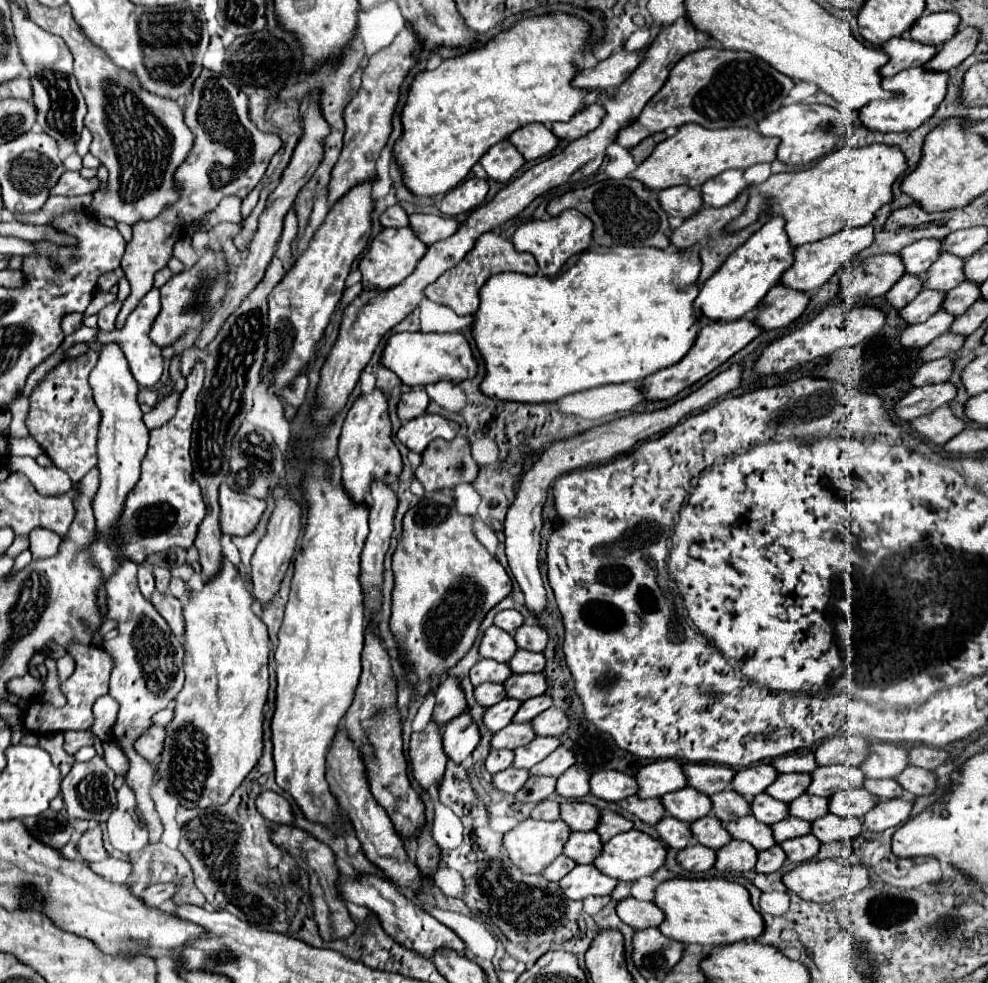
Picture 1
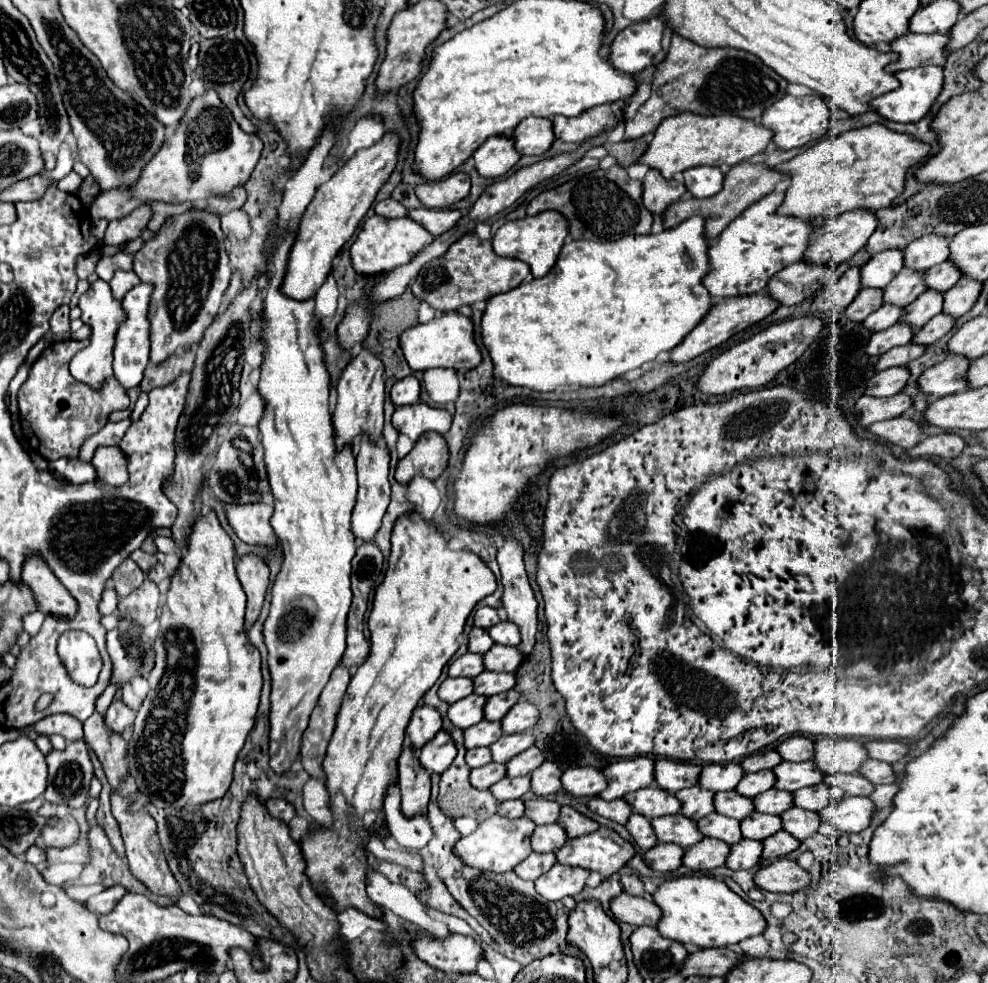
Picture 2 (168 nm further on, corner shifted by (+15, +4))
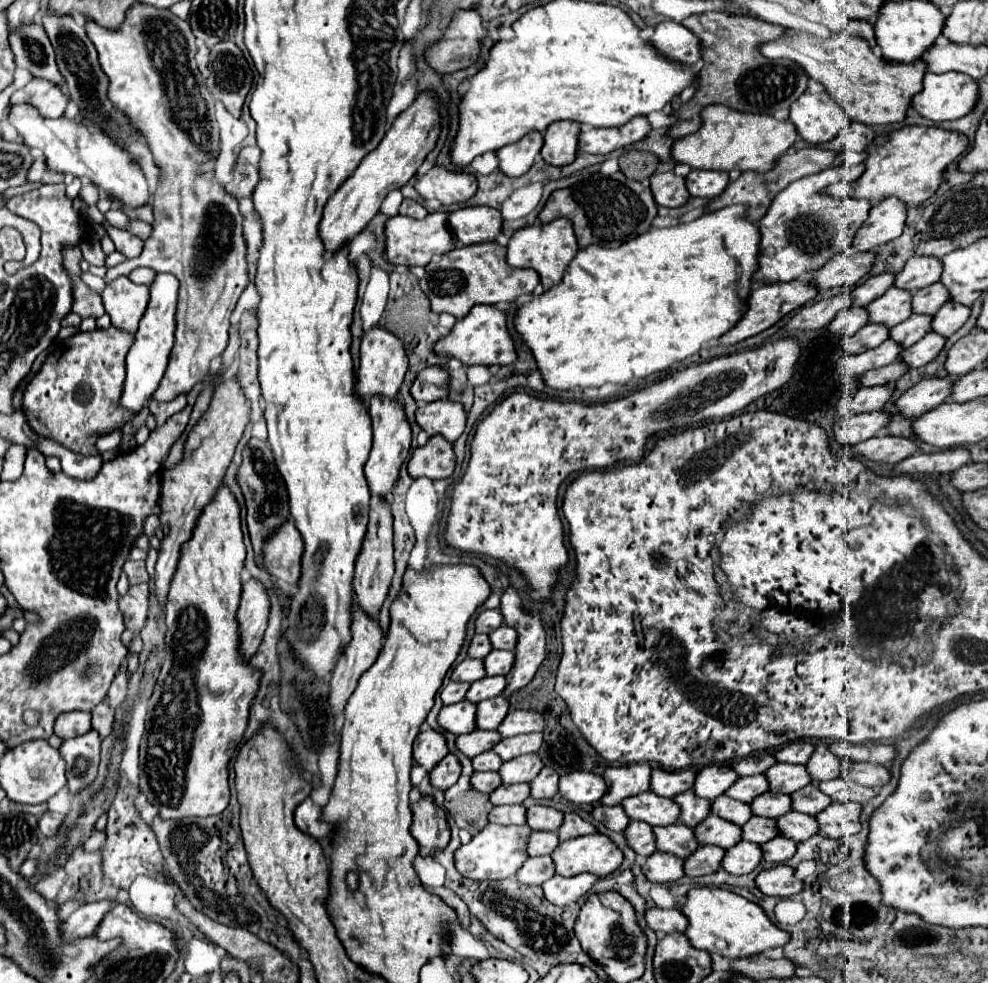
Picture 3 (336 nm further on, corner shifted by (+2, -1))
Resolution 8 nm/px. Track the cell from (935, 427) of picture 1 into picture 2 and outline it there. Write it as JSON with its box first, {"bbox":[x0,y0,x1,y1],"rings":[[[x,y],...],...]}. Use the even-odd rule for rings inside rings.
{"bbox":[870,416,924,448],"rings":[[[908,416],[876,422],[870,426],[870,432],[886,438],[892,444],[900,444],[902,448],[912,448],[924,438],[924,426]]]}

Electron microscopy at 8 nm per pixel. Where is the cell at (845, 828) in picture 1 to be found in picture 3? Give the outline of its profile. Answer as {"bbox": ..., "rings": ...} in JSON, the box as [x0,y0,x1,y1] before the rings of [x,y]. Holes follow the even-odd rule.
{"bbox":[777,811,817,843],"rings":[[[789,811],[785,813],[785,817],[777,819],[777,829],[783,837],[801,843],[805,839],[809,839],[811,835],[817,833],[817,821],[811,815],[805,813],[797,813],[797,811]]]}

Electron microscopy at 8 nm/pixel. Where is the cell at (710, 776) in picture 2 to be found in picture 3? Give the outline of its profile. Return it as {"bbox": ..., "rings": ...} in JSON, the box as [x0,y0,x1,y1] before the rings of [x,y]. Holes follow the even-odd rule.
{"bbox":[693,763,739,801],"rings":[[[727,763],[707,765],[697,773],[693,791],[697,793],[697,797],[713,801],[719,795],[723,795],[737,779],[739,779],[739,775]]]}

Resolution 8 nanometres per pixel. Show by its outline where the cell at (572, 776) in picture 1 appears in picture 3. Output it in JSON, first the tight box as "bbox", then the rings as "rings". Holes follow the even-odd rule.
{"bbox":[529,767,559,799],"rings":[[[543,767],[539,775],[529,783],[531,799],[551,799],[557,793],[557,783],[559,783],[559,775],[553,769]]]}

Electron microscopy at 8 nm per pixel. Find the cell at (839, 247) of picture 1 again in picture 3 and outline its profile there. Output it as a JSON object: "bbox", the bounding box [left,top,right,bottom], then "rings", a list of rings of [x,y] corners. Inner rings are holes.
{"bbox":[853,197,907,251],"rings":[[[887,197],[873,205],[869,219],[855,235],[853,247],[859,251],[871,251],[887,241],[897,239],[903,233],[907,219],[907,205],[897,197]]]}

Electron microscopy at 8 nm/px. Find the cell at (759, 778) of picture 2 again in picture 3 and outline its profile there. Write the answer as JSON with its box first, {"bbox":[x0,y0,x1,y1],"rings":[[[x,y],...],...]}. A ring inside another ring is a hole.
{"bbox":[725,775,769,803],"rings":[[[753,775],[753,777],[739,777],[739,781],[735,781],[735,785],[731,785],[725,791],[725,795],[741,803],[751,803],[757,795],[765,791],[769,791],[769,783],[765,775]]]}

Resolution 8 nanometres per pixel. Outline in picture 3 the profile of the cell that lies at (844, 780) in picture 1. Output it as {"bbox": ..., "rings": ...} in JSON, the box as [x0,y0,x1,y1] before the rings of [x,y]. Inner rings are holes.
{"bbox":[765,763,811,795],"rings":[[[775,763],[765,771],[765,777],[769,781],[769,791],[787,795],[811,783],[811,777],[803,765],[789,765],[789,763]]]}

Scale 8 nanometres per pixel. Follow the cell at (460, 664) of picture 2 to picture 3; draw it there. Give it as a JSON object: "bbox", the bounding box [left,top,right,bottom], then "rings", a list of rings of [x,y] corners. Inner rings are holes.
{"bbox":[451,659,485,681],"rings":[[[465,659],[459,665],[453,667],[451,671],[451,681],[479,681],[481,677],[485,677],[485,669],[483,669],[483,661],[481,659]]]}

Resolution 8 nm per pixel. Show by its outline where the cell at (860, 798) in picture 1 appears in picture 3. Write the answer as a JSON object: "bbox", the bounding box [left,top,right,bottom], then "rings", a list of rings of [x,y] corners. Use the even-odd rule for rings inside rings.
{"bbox":[791,785,831,815],"rings":[[[807,785],[805,789],[797,789],[797,793],[791,793],[791,809],[805,813],[805,815],[817,815],[821,809],[825,809],[831,799],[825,797],[825,793],[819,791],[817,785]]]}

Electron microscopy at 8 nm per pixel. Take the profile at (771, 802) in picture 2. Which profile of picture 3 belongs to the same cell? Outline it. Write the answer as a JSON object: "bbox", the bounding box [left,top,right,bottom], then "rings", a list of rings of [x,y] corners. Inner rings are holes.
{"bbox":[749,791,791,819],"rings":[[[771,791],[763,793],[761,797],[755,797],[749,807],[751,807],[753,815],[771,817],[771,819],[777,819],[791,811],[789,795],[779,795],[779,793],[771,793]]]}

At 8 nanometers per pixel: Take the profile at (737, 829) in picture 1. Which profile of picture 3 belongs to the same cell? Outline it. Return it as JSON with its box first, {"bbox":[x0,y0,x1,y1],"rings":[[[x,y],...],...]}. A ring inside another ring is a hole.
{"bbox":[693,815,741,849],"rings":[[[717,815],[705,817],[705,821],[701,821],[701,825],[693,829],[693,833],[699,845],[717,845],[717,847],[729,849],[741,841],[741,827]]]}

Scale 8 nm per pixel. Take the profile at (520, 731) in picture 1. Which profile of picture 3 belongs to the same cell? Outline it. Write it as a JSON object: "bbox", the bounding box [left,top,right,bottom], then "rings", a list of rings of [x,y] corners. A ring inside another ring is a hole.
{"bbox":[455,729,501,759],"rings":[[[475,729],[473,733],[459,735],[455,739],[455,747],[461,753],[465,753],[469,759],[473,759],[475,755],[479,755],[483,751],[493,749],[493,745],[497,745],[499,741],[501,741],[501,735],[497,731],[481,731],[481,729]]]}

